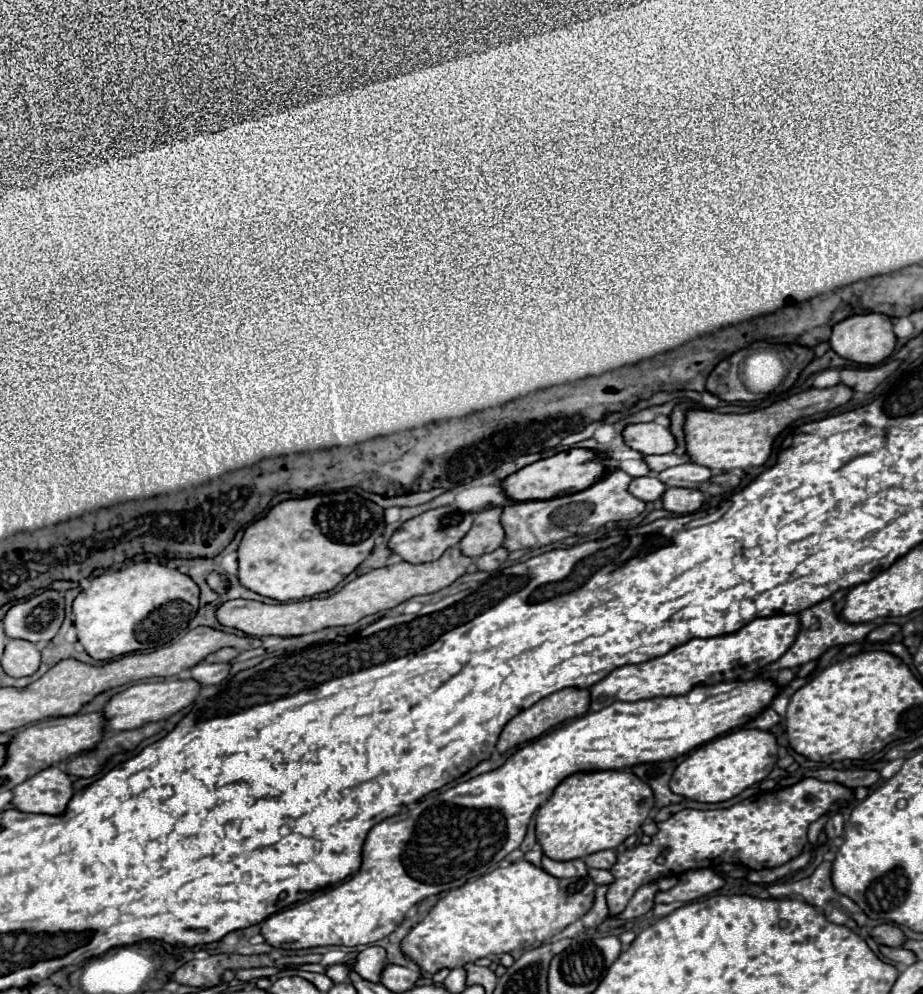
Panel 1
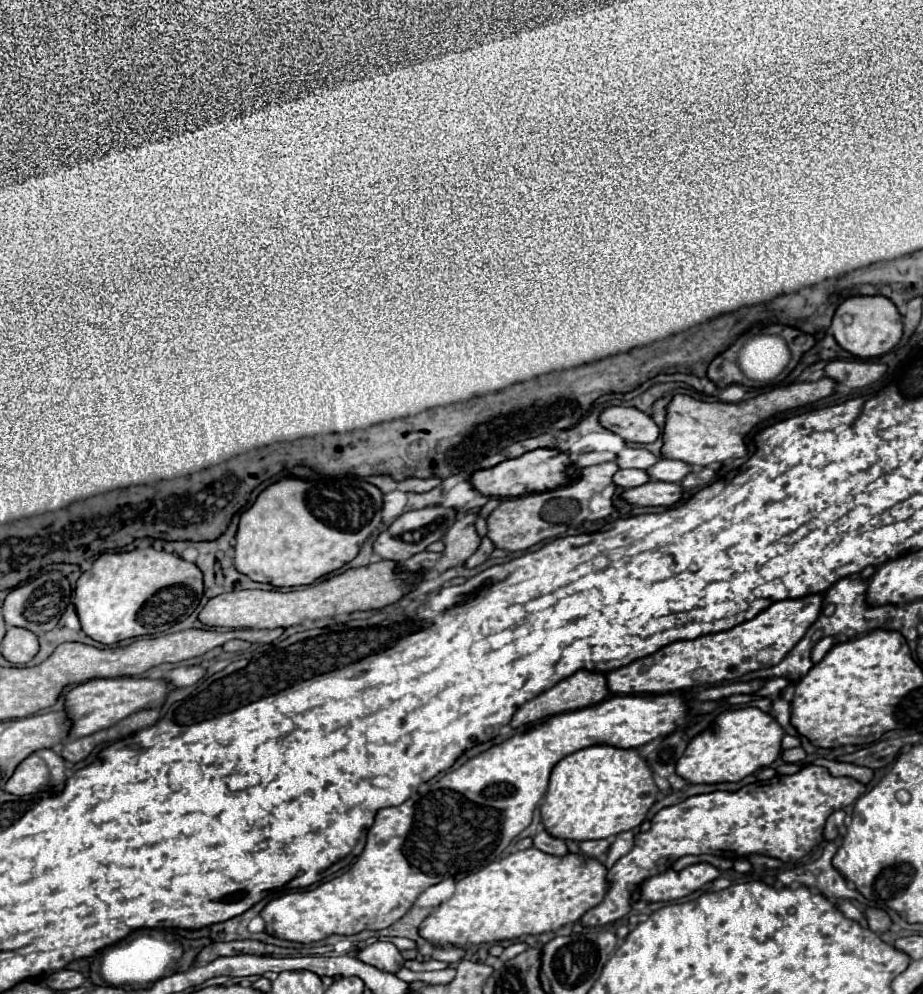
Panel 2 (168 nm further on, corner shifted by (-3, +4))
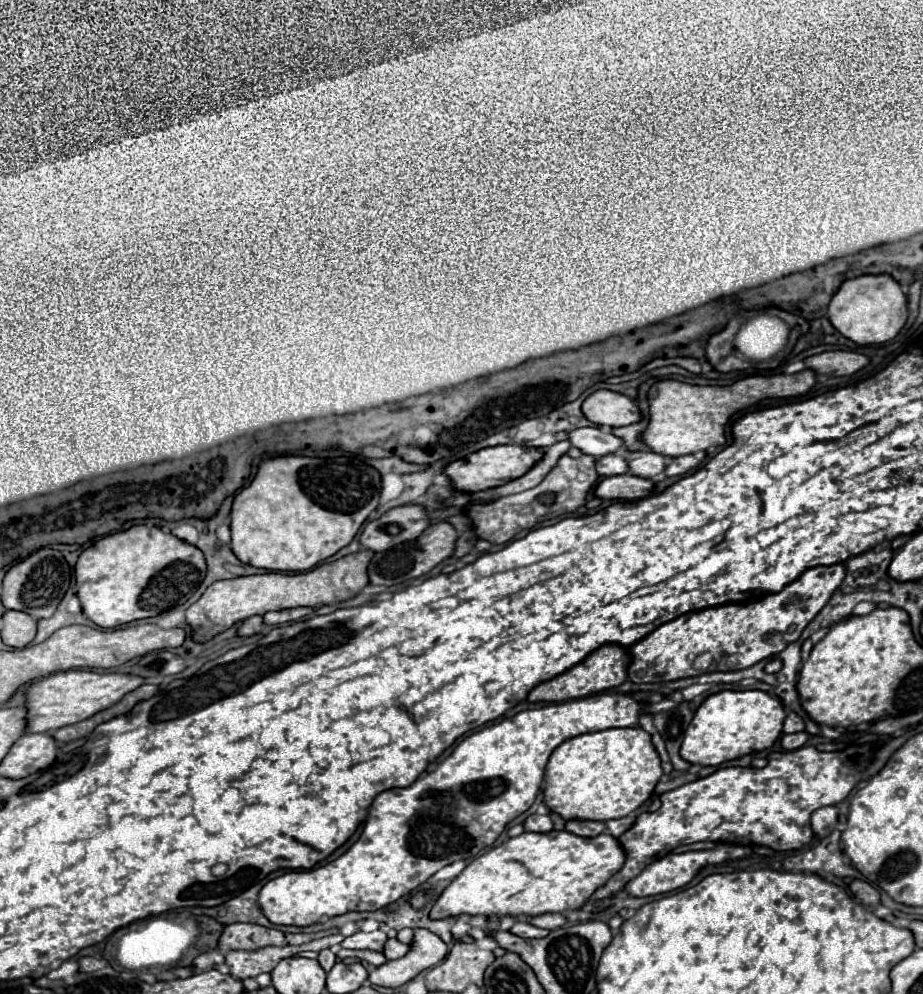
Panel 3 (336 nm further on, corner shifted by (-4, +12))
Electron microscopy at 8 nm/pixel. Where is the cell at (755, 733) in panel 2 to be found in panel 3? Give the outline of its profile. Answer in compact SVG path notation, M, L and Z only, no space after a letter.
M723 690L713 694L695 712L681 744L681 758L701 766L721 766L723 762L745 754L769 750L783 732L785 716L787 712L783 704L761 690Z

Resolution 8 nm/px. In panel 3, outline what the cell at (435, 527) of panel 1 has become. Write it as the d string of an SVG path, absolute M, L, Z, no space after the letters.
M407 504L407 506L397 506L397 508L391 508L389 512L385 512L381 518L369 522L361 534L361 544L373 552L383 552L383 550L389 550L401 542L407 542L407 540L415 540L419 538L429 526L429 514L423 506L417 506L417 504Z

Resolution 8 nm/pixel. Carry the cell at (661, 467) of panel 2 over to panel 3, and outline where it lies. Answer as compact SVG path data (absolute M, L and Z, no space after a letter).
M649 450L649 452L627 452L627 464L631 464L631 472L641 478L653 478L661 474L667 466L667 458Z

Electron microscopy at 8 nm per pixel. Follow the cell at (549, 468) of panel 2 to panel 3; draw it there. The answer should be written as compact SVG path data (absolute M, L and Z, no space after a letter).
M507 444L507 446L493 446L493 448L483 448L479 452L469 454L463 460L455 460L453 464L449 464L445 468L445 474L451 478L455 490L459 492L481 492L481 490L489 490L495 486L503 486L509 480L521 478L523 474L527 474L539 460L543 458L543 450L527 446L527 444Z

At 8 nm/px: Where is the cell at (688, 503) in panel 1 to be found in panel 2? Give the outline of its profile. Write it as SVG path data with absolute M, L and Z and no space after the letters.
M650 480L638 488L628 488L620 494L628 504L636 506L674 506L682 496L682 486L680 484L670 484L670 482L658 482Z

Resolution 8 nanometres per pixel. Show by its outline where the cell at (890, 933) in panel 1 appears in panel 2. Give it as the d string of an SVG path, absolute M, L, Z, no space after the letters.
M868 906L868 908L864 908L864 916L868 920L870 930L874 930L874 932L886 932L892 926L890 916L884 910L880 910L880 908L870 908Z

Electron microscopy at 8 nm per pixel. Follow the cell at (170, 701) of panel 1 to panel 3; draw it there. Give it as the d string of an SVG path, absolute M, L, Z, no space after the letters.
M67 670L67 672L51 674L27 690L27 700L29 700L27 732L49 732L87 720L97 712L117 704L125 694L137 690L141 684L145 684L141 676L117 674L117 672L99 674L91 670Z

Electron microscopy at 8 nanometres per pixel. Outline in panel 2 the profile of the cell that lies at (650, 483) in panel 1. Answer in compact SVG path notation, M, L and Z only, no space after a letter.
M630 468L630 470L618 470L614 474L614 484L620 488L634 488L634 486L640 486L646 482L650 482L650 476L644 470Z

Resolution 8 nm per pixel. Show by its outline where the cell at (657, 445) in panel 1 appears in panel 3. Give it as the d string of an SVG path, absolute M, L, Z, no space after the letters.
M597 390L583 402L583 414L597 426L629 426L643 418L639 406L625 394Z

